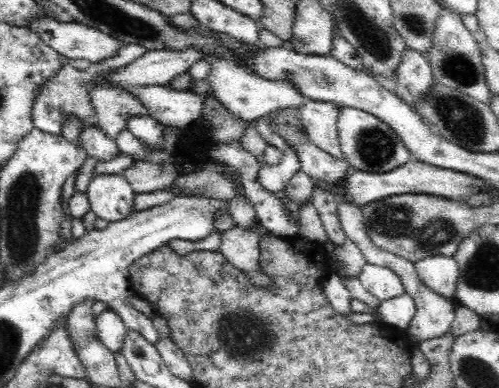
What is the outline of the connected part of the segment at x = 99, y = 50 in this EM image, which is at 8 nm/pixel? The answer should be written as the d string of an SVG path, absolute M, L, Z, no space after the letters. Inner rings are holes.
M39 19L29 27L43 42L69 60L87 60L91 64L119 55L123 43L97 29L59 20Z

